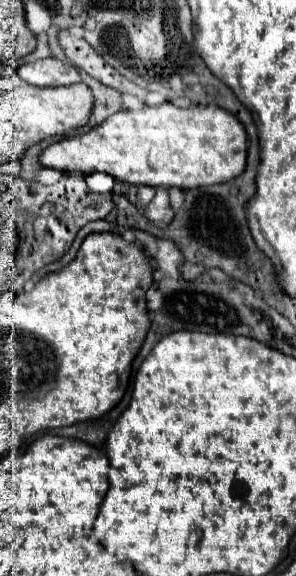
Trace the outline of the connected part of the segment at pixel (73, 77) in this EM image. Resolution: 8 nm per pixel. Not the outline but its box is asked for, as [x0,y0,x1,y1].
[18,58,80,86]

